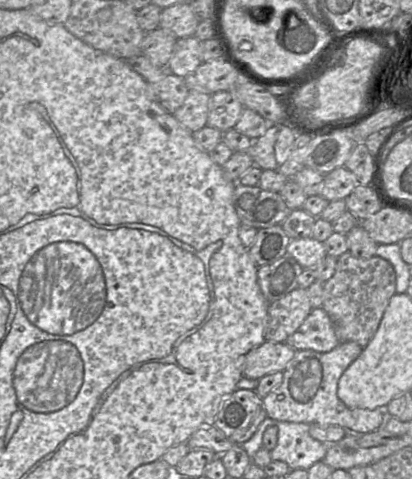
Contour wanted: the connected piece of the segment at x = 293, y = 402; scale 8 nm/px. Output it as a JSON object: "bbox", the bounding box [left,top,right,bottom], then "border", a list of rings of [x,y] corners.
{"bbox":[263,341,386,434],"border":[[[352,341],[340,342],[329,352],[297,350],[283,371],[281,384],[263,398],[267,416],[277,421],[340,426],[348,434],[365,434],[380,428],[386,420],[384,409],[348,408],[337,396],[341,375],[361,351],[362,347]]]}

